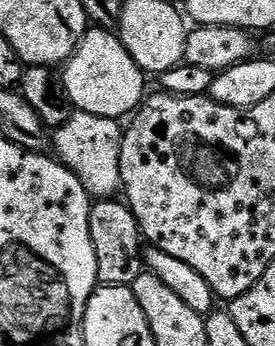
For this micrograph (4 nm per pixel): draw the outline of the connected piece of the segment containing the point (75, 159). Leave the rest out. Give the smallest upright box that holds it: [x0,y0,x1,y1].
[54,111,124,199]

